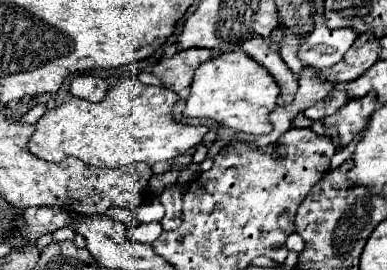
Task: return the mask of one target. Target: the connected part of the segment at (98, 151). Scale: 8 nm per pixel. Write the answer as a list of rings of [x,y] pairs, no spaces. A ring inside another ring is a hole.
[[[120,79],[108,89],[100,103],[72,97],[68,103],[48,109],[36,123],[36,131],[28,141],[28,151],[44,161],[62,161],[74,155],[92,167],[172,161],[196,147],[208,133],[208,127],[186,127],[174,121],[172,105],[178,99],[180,95],[166,87],[150,87],[138,79]]]

